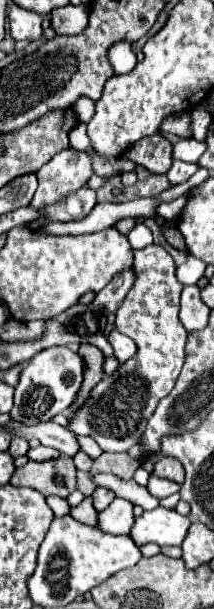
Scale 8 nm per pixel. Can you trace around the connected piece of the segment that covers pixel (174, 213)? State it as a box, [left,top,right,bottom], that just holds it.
[156,190,192,221]

